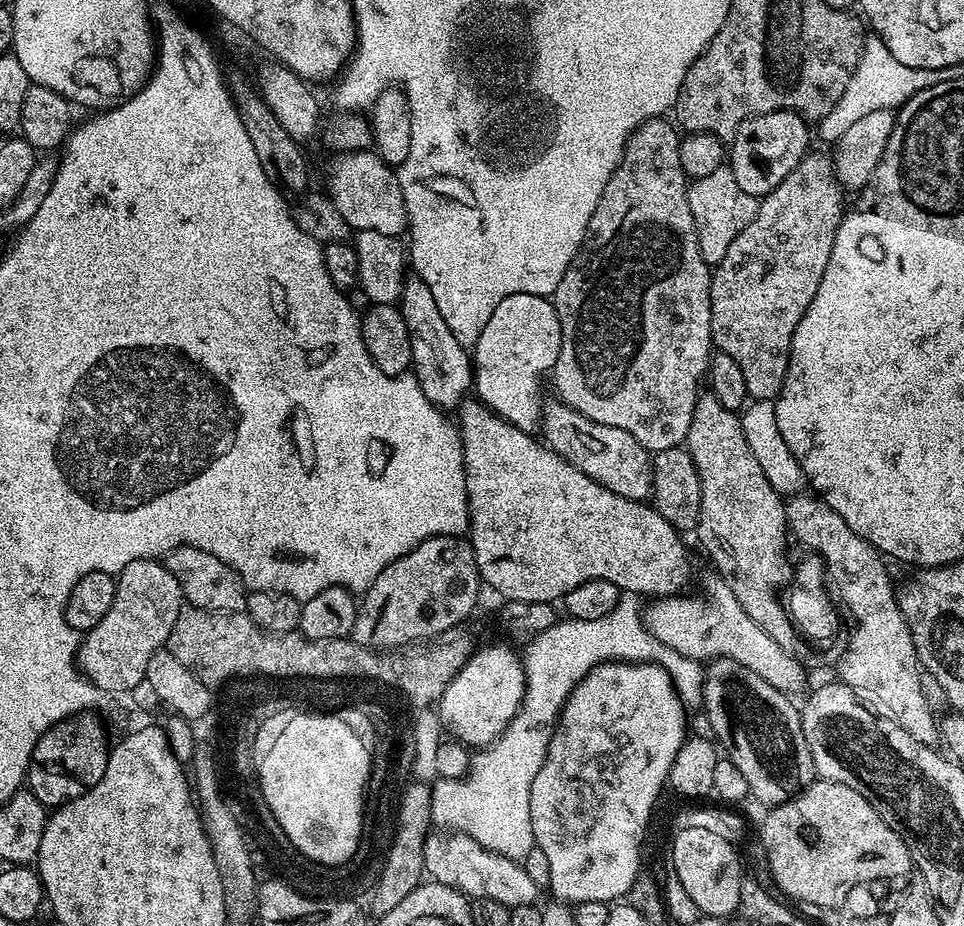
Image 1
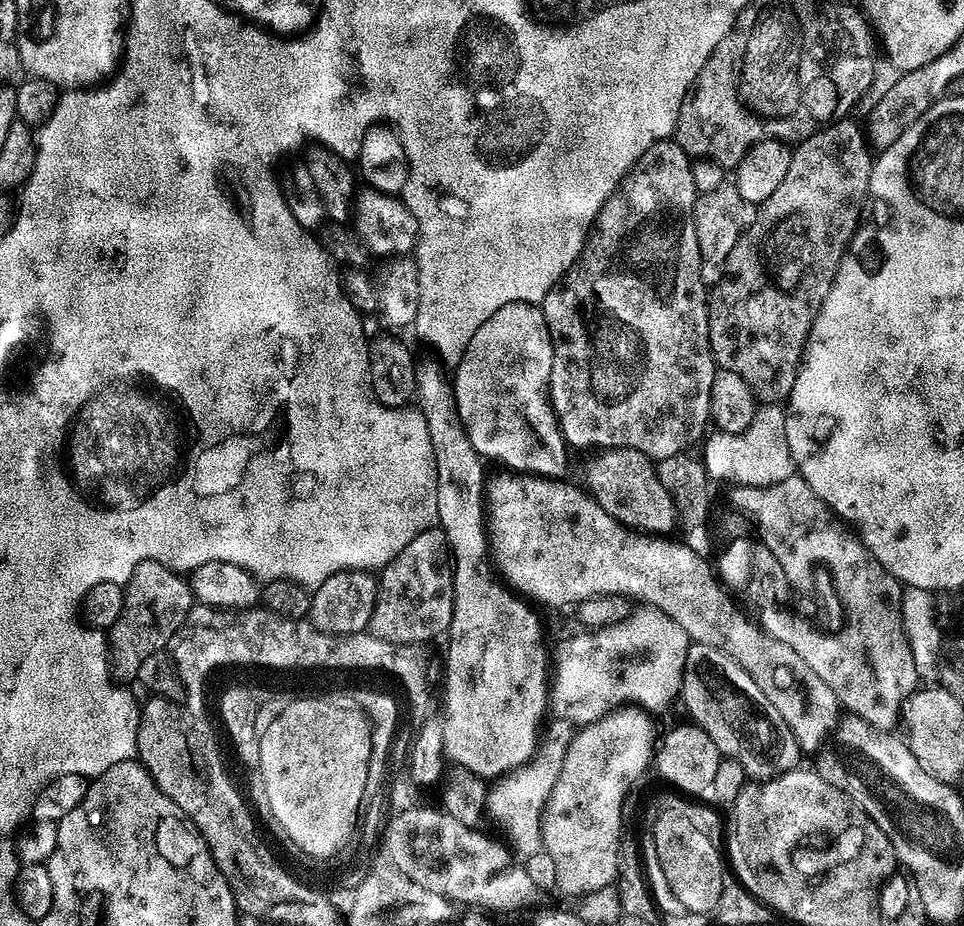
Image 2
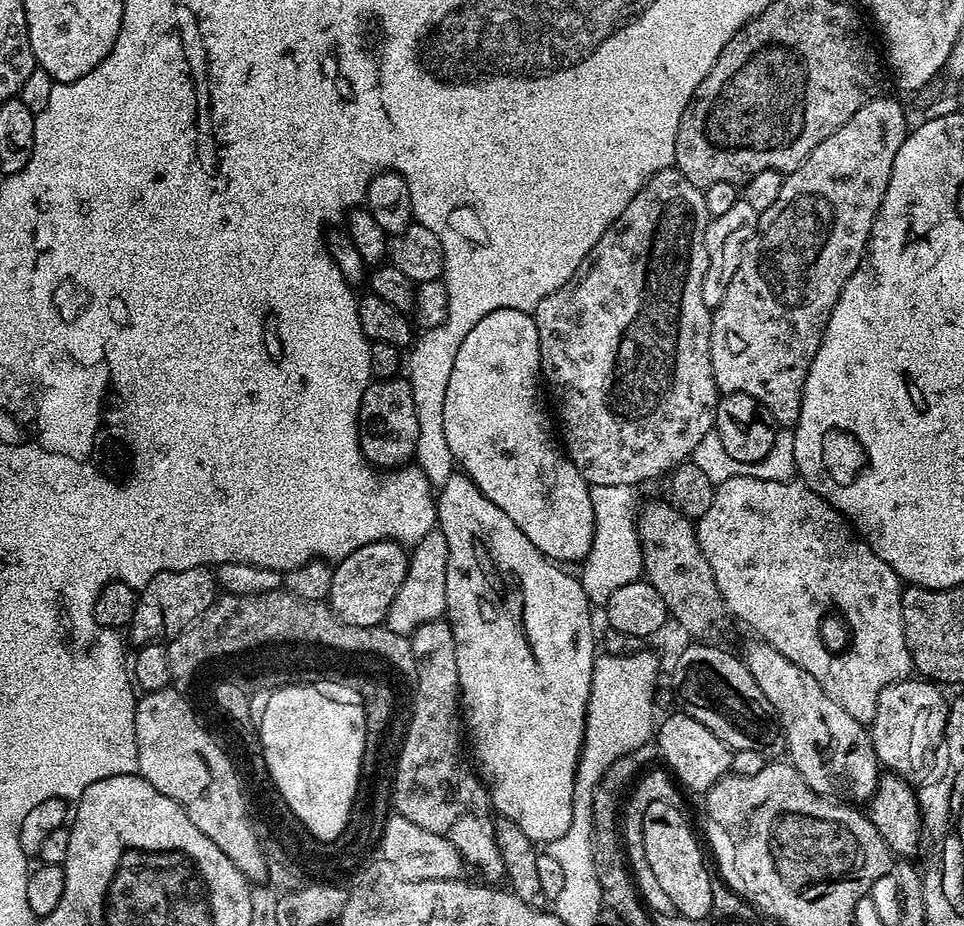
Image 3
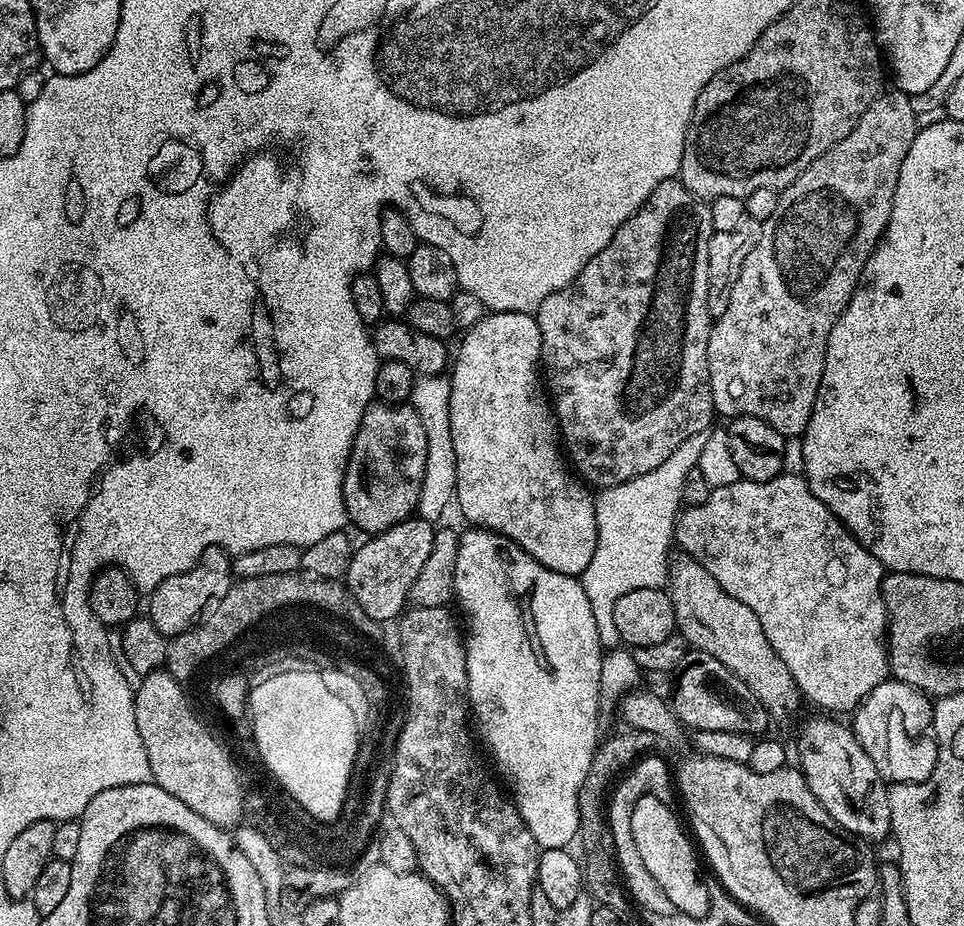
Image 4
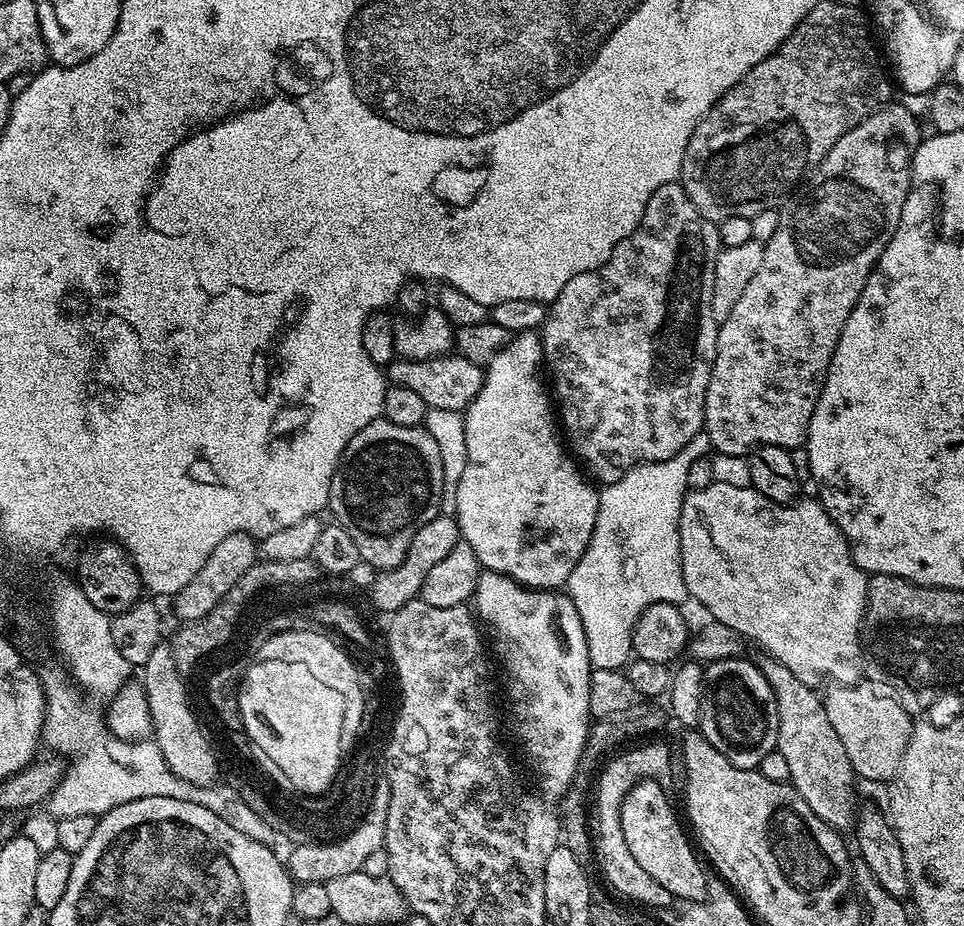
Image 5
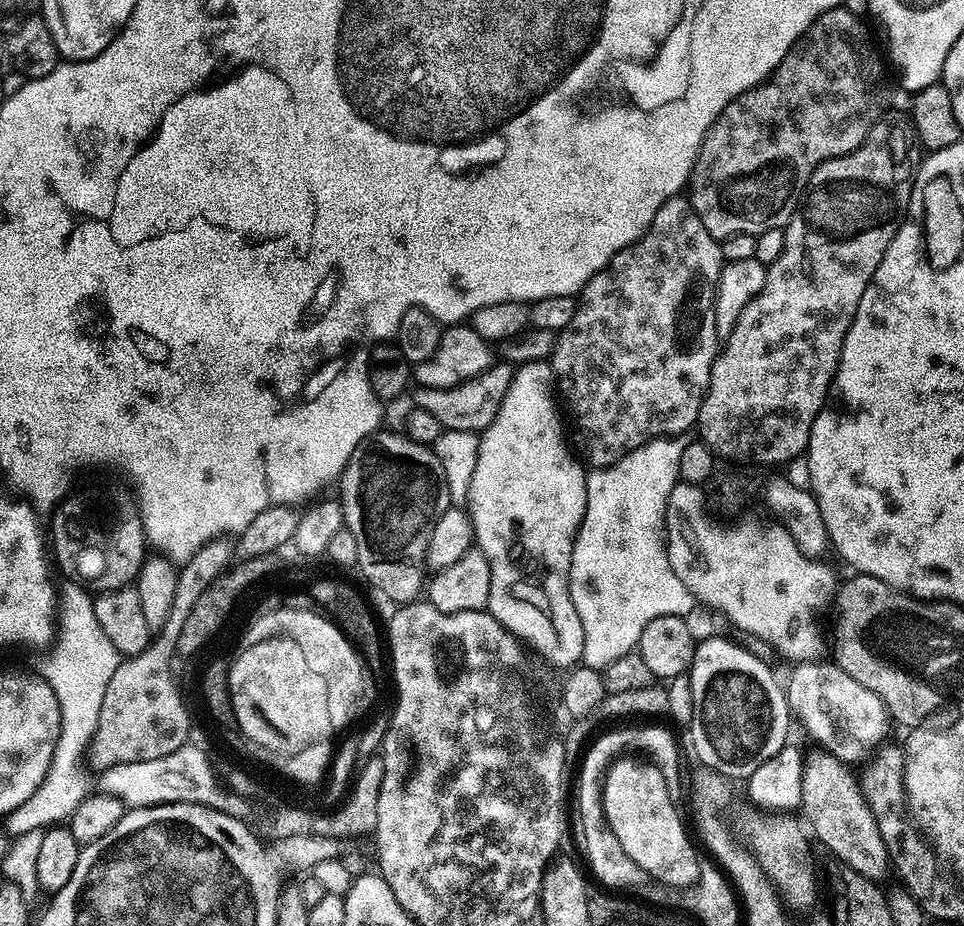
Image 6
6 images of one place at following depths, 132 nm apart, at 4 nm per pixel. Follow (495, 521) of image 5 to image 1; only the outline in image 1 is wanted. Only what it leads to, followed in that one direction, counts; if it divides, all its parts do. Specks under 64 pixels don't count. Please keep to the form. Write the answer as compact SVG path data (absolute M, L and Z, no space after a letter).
M515 292L502 302L490 315L490 322L482 326L478 342L474 345L474 392L490 411L496 412L506 422L518 426L524 432L535 433L540 427L542 399L540 379L547 377L558 362L562 346L562 326L558 322L555 303L547 296Z

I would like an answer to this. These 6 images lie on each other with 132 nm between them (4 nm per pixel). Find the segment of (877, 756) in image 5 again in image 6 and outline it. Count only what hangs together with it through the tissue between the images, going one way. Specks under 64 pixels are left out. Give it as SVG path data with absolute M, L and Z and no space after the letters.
M800 662L793 667L796 669L793 670L792 677L786 680L791 715L795 719L797 716L804 723L805 730L820 743L817 745L820 745L823 751L832 756L839 756L849 766L855 765L855 760L867 761L870 754L875 753L887 741L884 739L888 736L888 724L890 725L888 708L882 702L882 698L878 698L878 694L874 694L874 690L866 690L866 686L862 686L862 682L854 682L854 678L850 674L846 674L846 670L842 670L839 664L824 663Z

